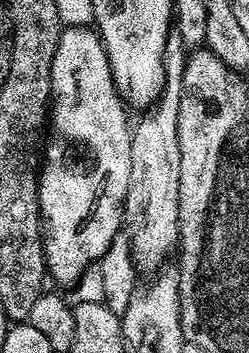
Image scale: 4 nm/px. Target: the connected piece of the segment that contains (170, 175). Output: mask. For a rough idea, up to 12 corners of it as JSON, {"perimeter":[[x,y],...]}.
{"perimeter":[[169,30],[163,87],[132,130],[124,226],[138,272],[178,246],[177,114],[187,46]]}

